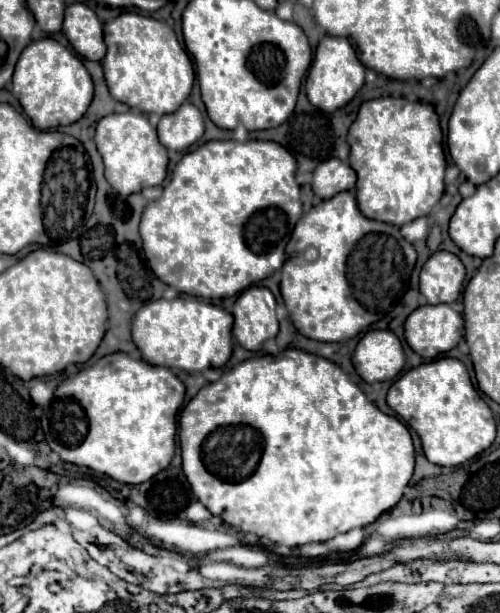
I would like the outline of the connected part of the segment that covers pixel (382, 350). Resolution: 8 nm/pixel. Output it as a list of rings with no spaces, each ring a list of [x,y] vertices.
[[[368,331],[358,341],[352,361],[366,383],[394,379],[404,367],[402,343],[392,331]]]

